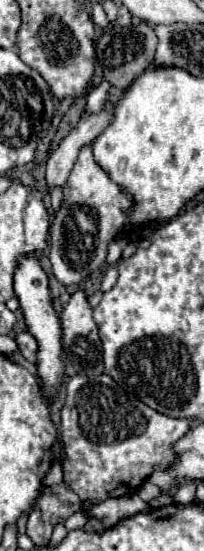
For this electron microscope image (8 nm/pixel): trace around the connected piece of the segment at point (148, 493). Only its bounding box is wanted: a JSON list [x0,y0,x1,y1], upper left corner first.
[137,481,161,503]

